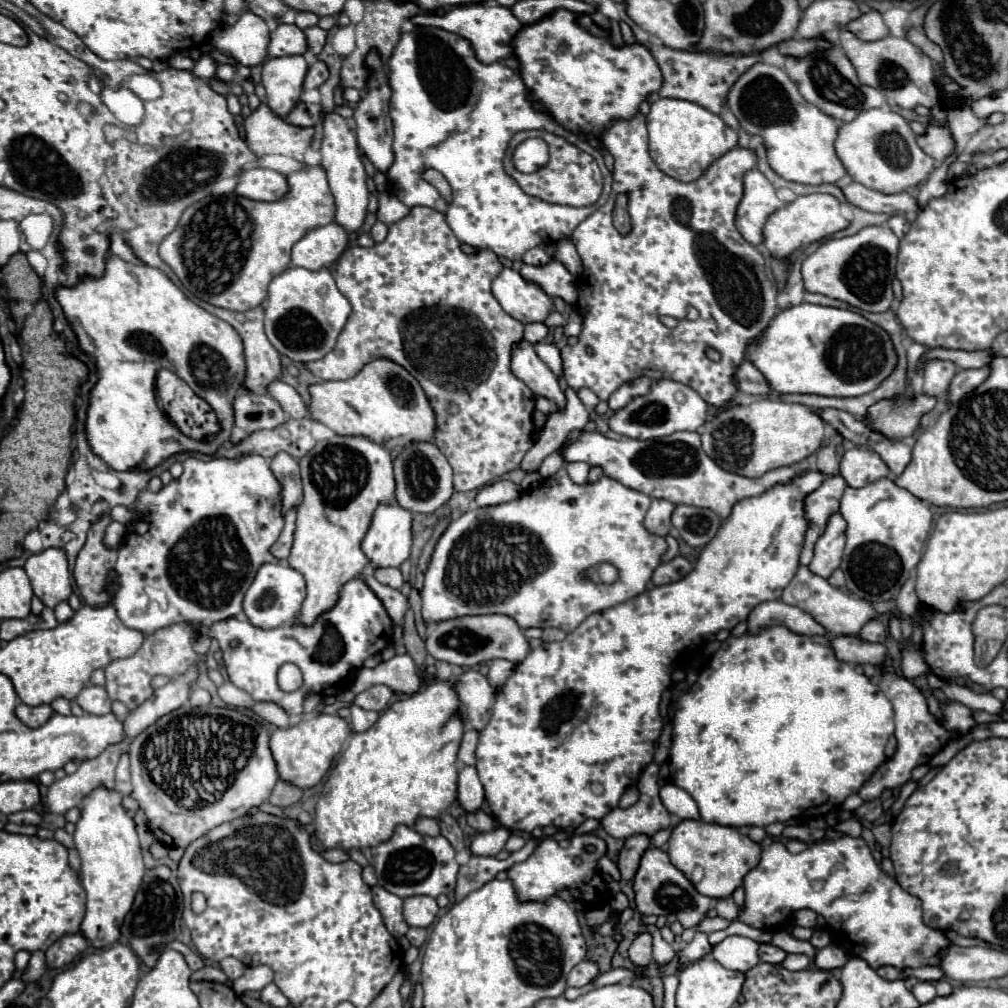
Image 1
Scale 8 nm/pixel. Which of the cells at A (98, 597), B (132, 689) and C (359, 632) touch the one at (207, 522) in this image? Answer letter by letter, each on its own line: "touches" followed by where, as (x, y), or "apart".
A: touches (116, 559)
B: touches (176, 623)
C: touches (221, 619)

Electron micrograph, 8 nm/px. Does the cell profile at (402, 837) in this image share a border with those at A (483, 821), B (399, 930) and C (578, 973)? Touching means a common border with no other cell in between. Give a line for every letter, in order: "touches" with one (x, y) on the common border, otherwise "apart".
A: apart
B: touches (390, 891)
C: apart

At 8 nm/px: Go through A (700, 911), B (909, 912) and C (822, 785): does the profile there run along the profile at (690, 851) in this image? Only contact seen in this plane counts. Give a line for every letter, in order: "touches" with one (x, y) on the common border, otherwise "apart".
A: touches (674, 864)
B: touches (753, 867)
C: touches (718, 823)

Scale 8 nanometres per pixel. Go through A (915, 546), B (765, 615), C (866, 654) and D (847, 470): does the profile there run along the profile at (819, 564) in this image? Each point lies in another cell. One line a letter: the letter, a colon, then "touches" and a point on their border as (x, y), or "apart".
A: touches (845, 537)
B: apart
C: apart
D: apart

